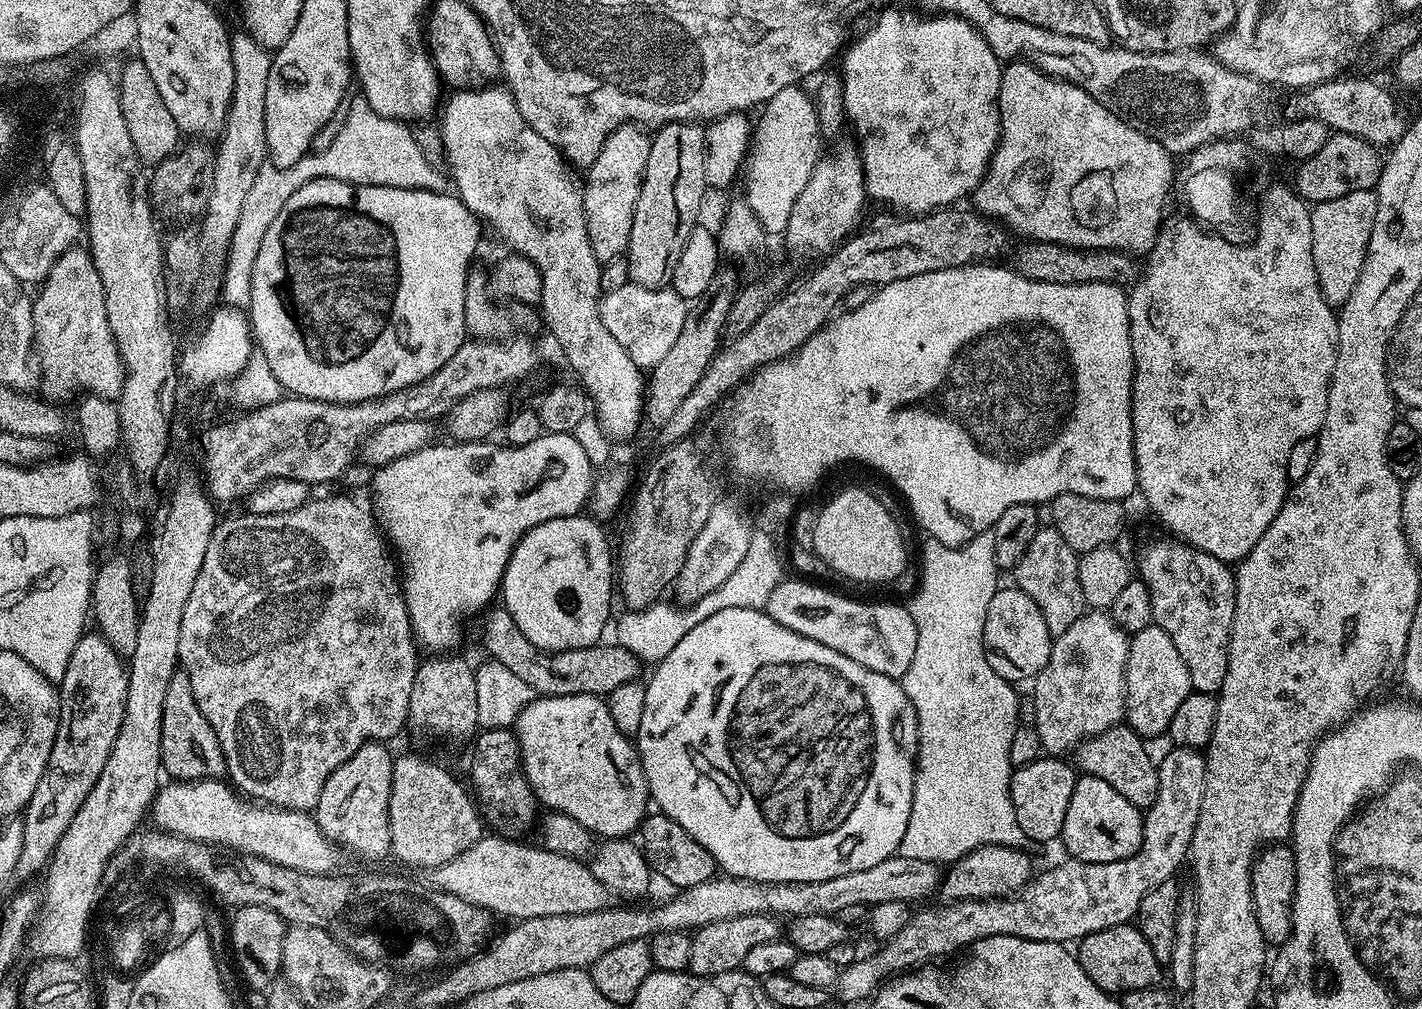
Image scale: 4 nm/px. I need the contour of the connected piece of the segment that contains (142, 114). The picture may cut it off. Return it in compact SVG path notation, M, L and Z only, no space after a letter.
M133 58L124 69L118 72L120 89L120 105L122 118L126 118L126 130L130 130L130 142L134 142L134 150L141 161L155 166L167 156L172 155L182 143L180 127L174 122L170 110L166 110L166 102L162 102L162 94L158 94L158 86L154 86L154 78L150 78L150 70L146 70L144 61Z

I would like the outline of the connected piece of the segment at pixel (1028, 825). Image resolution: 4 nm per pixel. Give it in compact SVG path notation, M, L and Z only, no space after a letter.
M1047 754L1028 765L1017 767L1010 778L1010 802L1014 802L1014 818L1018 818L1018 826L1022 826L1025 837L1032 840L1052 840L1061 835L1066 822L1066 810L1070 806L1070 794L1074 794L1074 786L1078 772L1067 759Z

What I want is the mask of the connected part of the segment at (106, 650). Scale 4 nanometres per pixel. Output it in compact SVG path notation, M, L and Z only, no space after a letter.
M85 631L78 646L74 646L74 654L70 654L66 674L58 681L58 691L60 725L54 738L54 750L50 750L50 762L38 782L38 790L34 790L22 813L22 854L18 854L14 873L17 881L28 880L45 869L74 814L78 814L82 802L86 802L86 794L94 790L94 782L98 782L106 758L110 758L126 710L128 669L125 657L119 656L99 631Z

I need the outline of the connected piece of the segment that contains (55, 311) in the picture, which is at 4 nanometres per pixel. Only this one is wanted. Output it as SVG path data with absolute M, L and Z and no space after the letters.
M84 246L67 248L53 264L40 289L41 292L32 300L34 356L42 384L44 380L53 396L51 399L64 402L60 400L74 395L79 388L88 388L84 390L90 390L93 396L115 401L126 373L108 321L102 278L92 261L91 251Z

